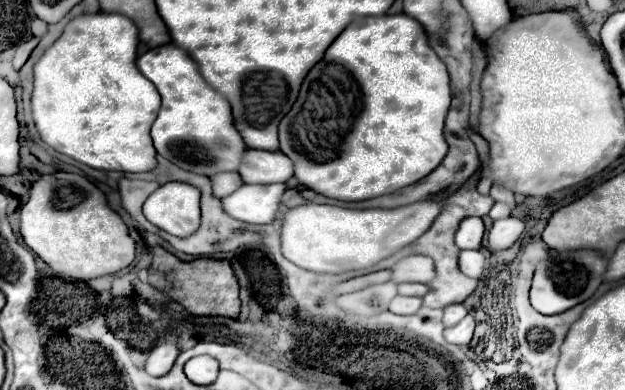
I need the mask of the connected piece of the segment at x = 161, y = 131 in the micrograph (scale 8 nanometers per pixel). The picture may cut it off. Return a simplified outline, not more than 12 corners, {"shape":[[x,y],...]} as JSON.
{"shape":[[167,43],[137,69],[161,95],[157,153],[207,177],[247,147],[229,101]]}

